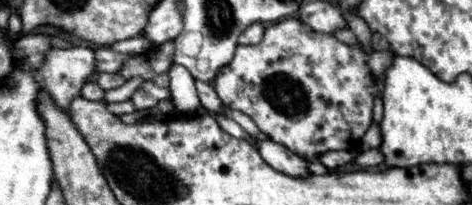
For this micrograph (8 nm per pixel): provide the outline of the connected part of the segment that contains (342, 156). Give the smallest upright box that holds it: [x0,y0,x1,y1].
[306,151,356,171]

